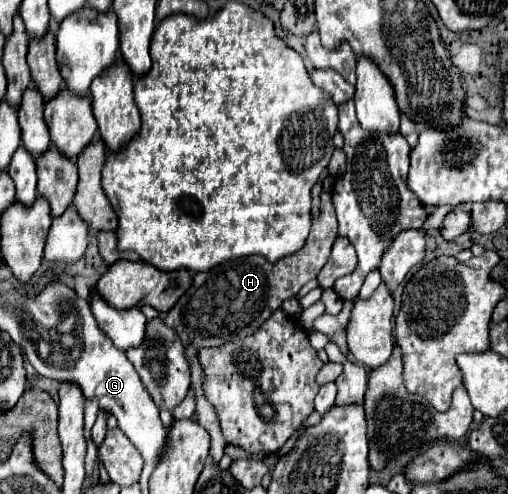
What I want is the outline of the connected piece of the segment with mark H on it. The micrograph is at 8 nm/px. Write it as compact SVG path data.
M321 192L321 216L313 220L307 242L293 256L269 262L263 256L243 256L227 260L209 272L197 272L193 286L169 310L165 324L177 330L183 346L195 344L197 348L221 346L223 342L251 336L287 298L297 296L301 286L321 272L329 260L331 246L337 238L337 218L329 192Z

